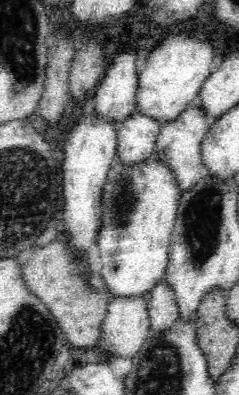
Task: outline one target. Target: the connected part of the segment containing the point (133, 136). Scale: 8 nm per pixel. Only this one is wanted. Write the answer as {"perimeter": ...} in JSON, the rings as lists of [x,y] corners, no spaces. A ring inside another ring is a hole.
{"perimeter":[[[138,108],[123,120],[118,124],[117,157],[127,166],[154,152],[157,135],[163,124]]]}

